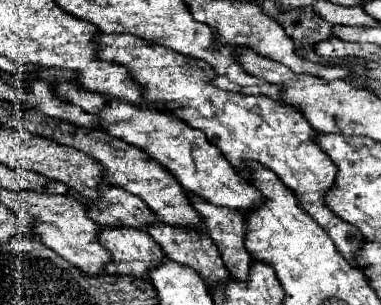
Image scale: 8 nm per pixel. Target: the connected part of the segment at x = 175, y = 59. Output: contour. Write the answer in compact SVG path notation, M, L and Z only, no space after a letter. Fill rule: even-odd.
M102 34L98 36L98 46L102 60L112 60L128 68L132 78L142 86L146 102L166 102L180 120L202 130L206 138L224 152L242 178L252 176L248 162L258 162L272 170L298 196L302 208L328 232L346 262L358 266L356 258L364 246L364 238L356 226L350 226L326 206L324 198L334 186L336 166L318 146L316 130L298 110L292 110L286 104L282 106L282 102L274 102L266 96L230 94L228 90L220 90L210 84L214 72L206 62L174 54L174 50L166 50L164 46L144 42L130 34Z

